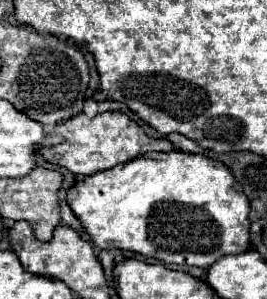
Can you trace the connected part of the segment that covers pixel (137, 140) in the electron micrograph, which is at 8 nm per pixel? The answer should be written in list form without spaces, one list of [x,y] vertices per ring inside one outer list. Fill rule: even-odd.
[[[107,111],[107,113],[99,113],[95,117],[87,117],[85,113],[81,113],[61,125],[57,125],[55,133],[59,133],[63,137],[63,143],[43,149],[41,155],[49,163],[67,167],[77,177],[87,177],[87,175],[111,169],[119,163],[131,161],[131,159],[135,159],[143,153],[149,153],[149,151],[165,151],[167,153],[167,151],[175,149],[169,139],[153,139],[153,137],[145,135],[143,129],[129,115],[125,115],[121,111]]]

